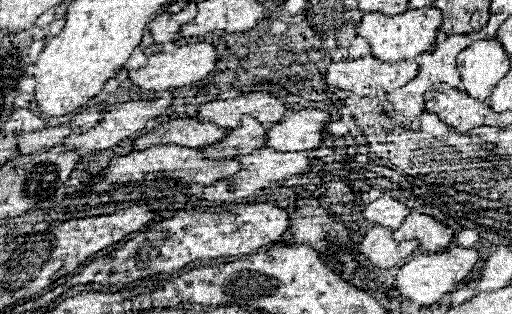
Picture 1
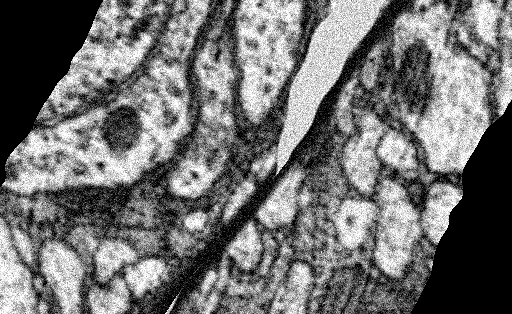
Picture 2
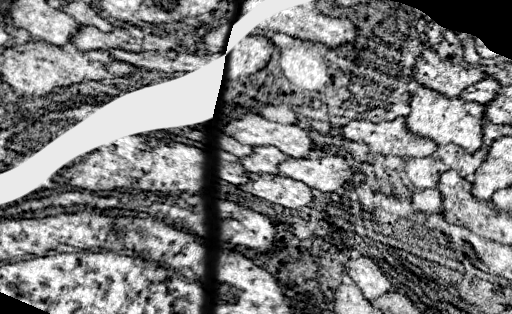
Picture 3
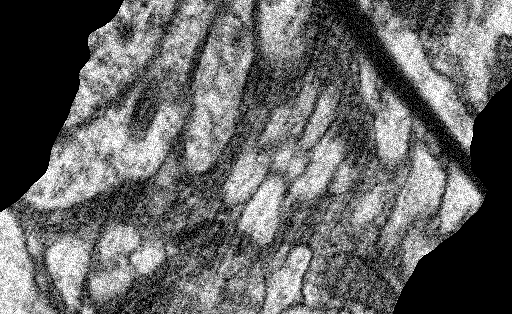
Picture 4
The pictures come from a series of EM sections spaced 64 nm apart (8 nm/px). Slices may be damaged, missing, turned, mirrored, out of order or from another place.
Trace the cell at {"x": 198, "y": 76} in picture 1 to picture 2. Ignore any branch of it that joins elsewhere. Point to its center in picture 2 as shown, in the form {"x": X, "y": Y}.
{"x": 359, "y": 164}

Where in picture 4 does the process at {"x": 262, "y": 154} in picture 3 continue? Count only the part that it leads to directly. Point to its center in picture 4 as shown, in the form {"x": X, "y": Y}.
{"x": 290, "y": 163}

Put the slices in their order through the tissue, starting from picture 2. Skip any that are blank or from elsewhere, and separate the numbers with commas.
2, 3, 4, 1

